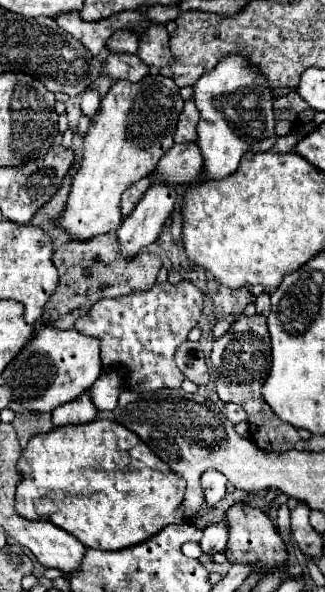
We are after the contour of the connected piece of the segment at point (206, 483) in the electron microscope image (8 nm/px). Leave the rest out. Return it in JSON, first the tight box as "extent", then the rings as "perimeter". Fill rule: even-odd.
{"extent":[202,470,228,506],"perimeter":[[[206,470],[202,474],[202,488],[206,496],[206,504],[214,506],[226,496],[226,484],[228,480],[218,470]]]}

